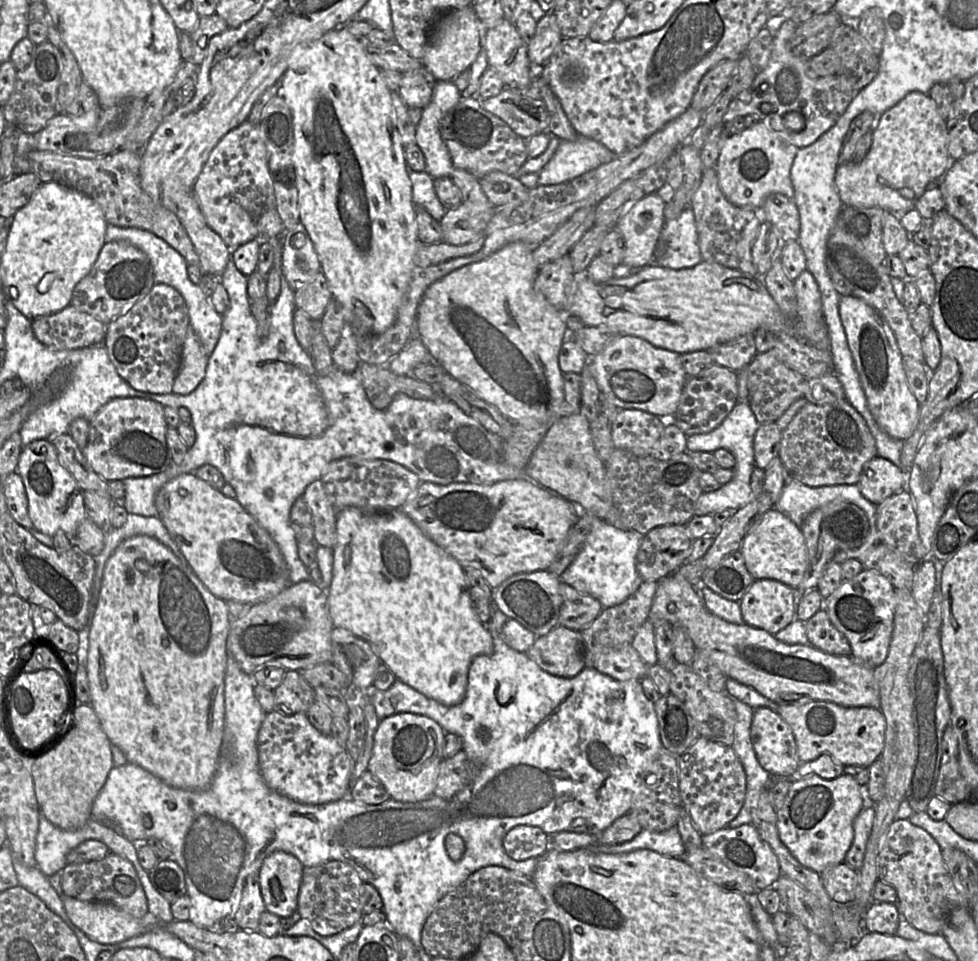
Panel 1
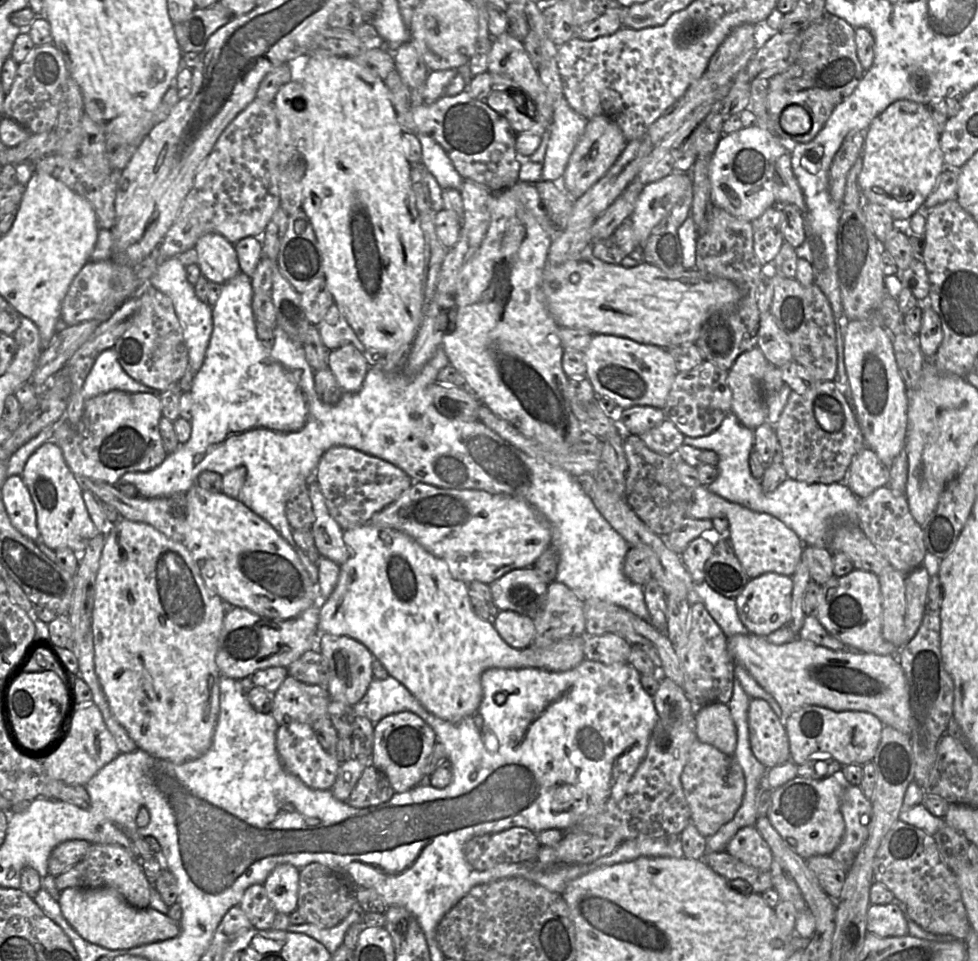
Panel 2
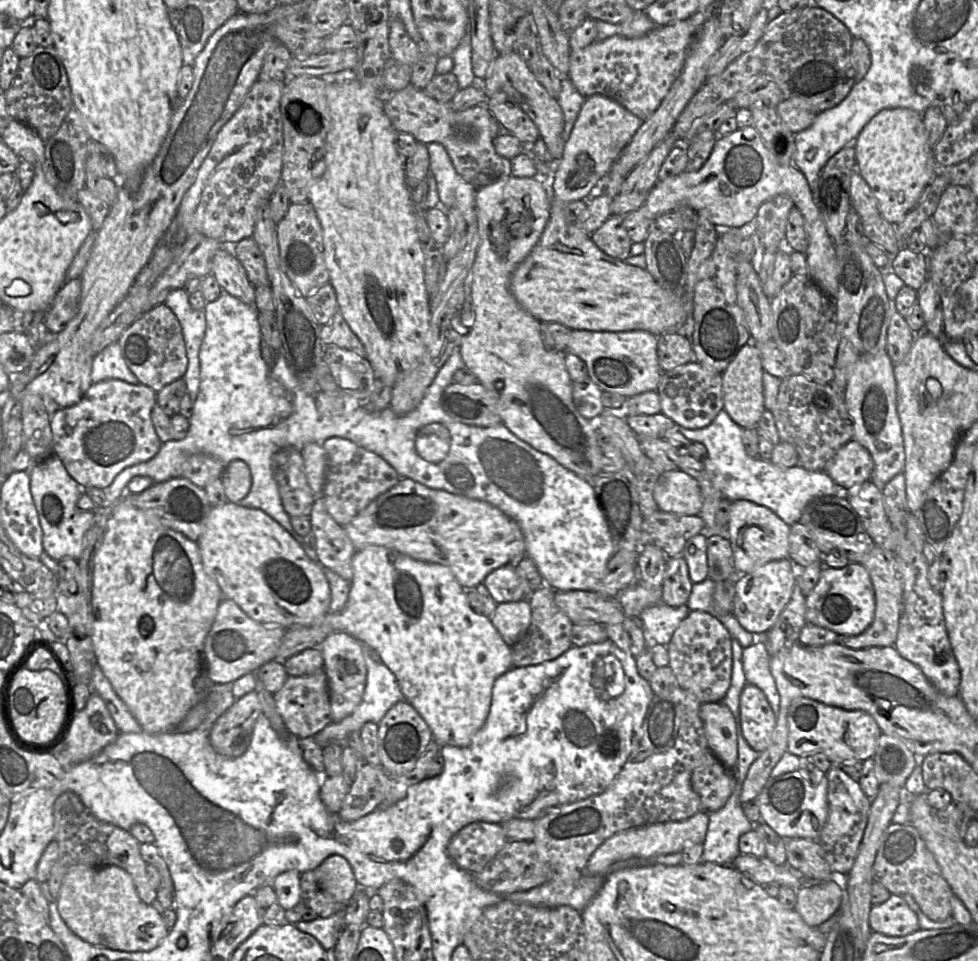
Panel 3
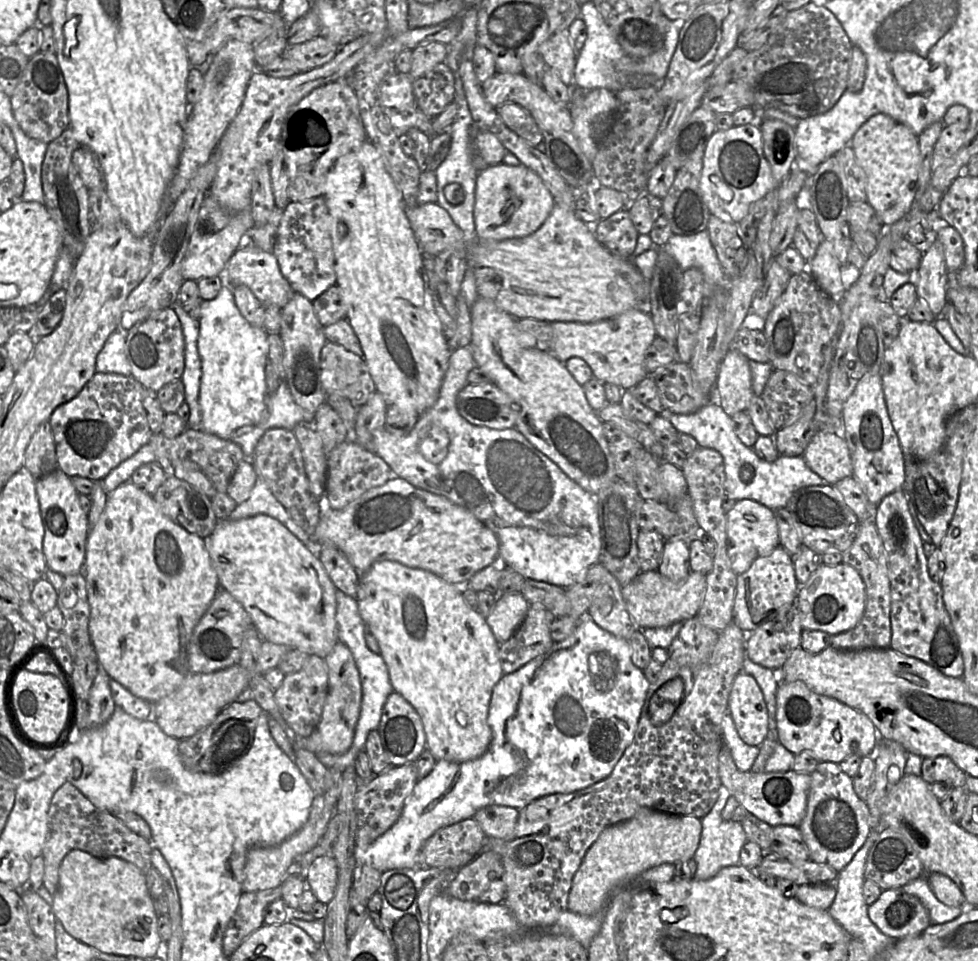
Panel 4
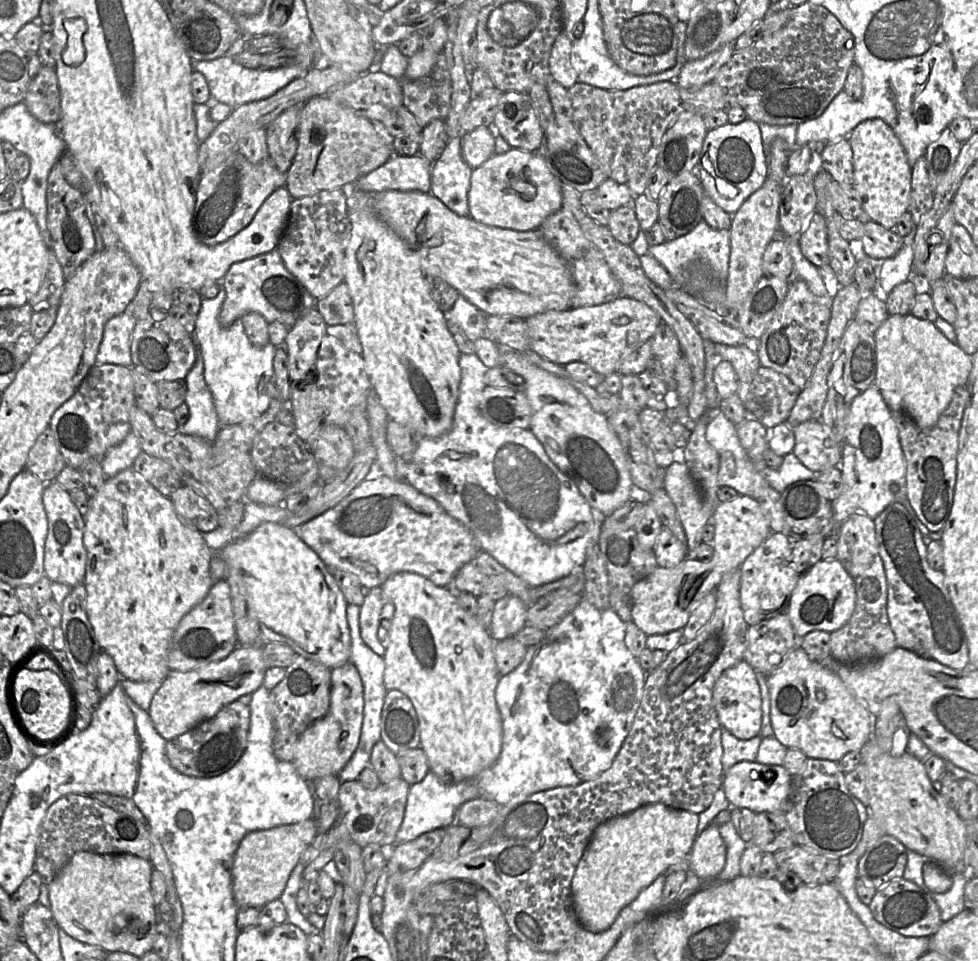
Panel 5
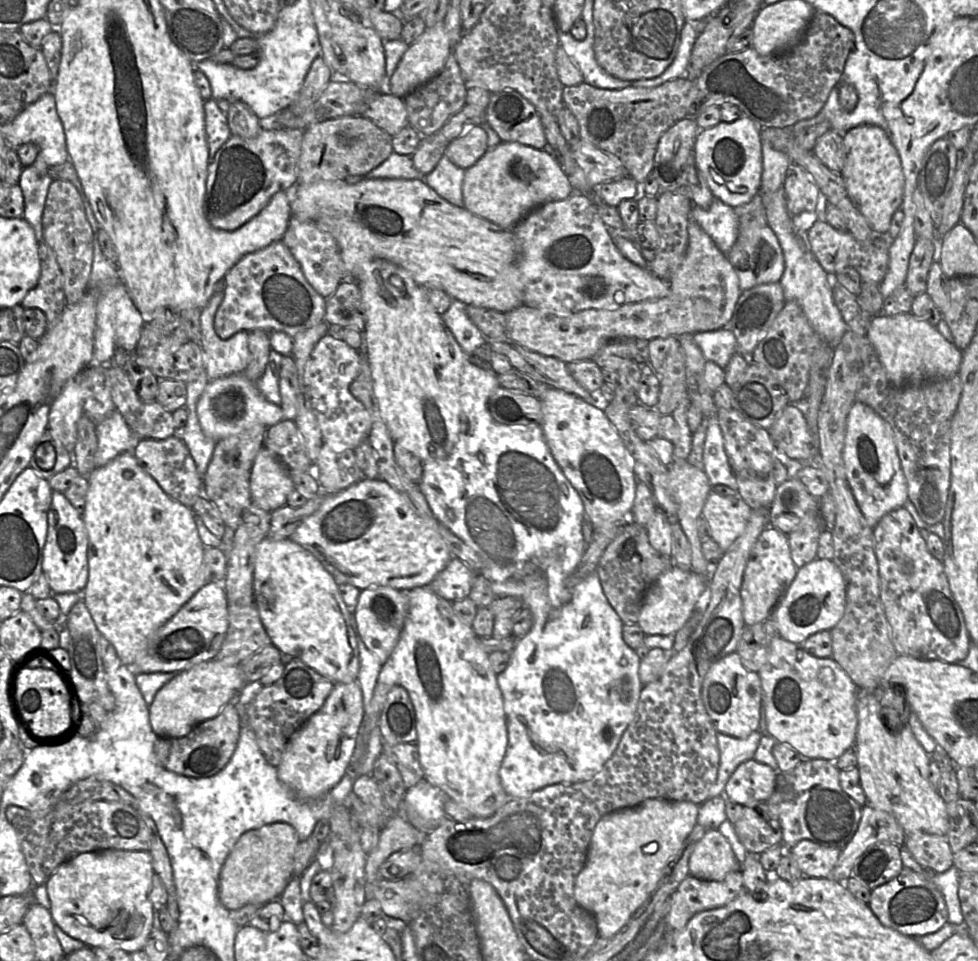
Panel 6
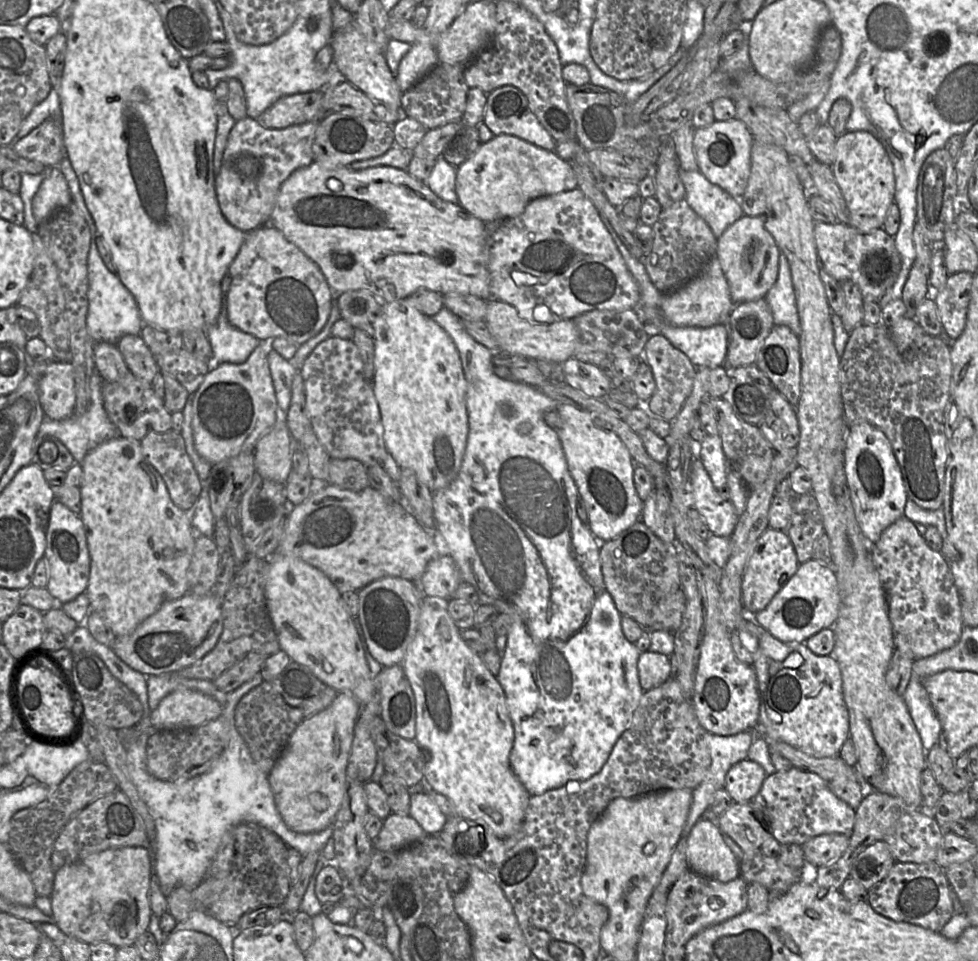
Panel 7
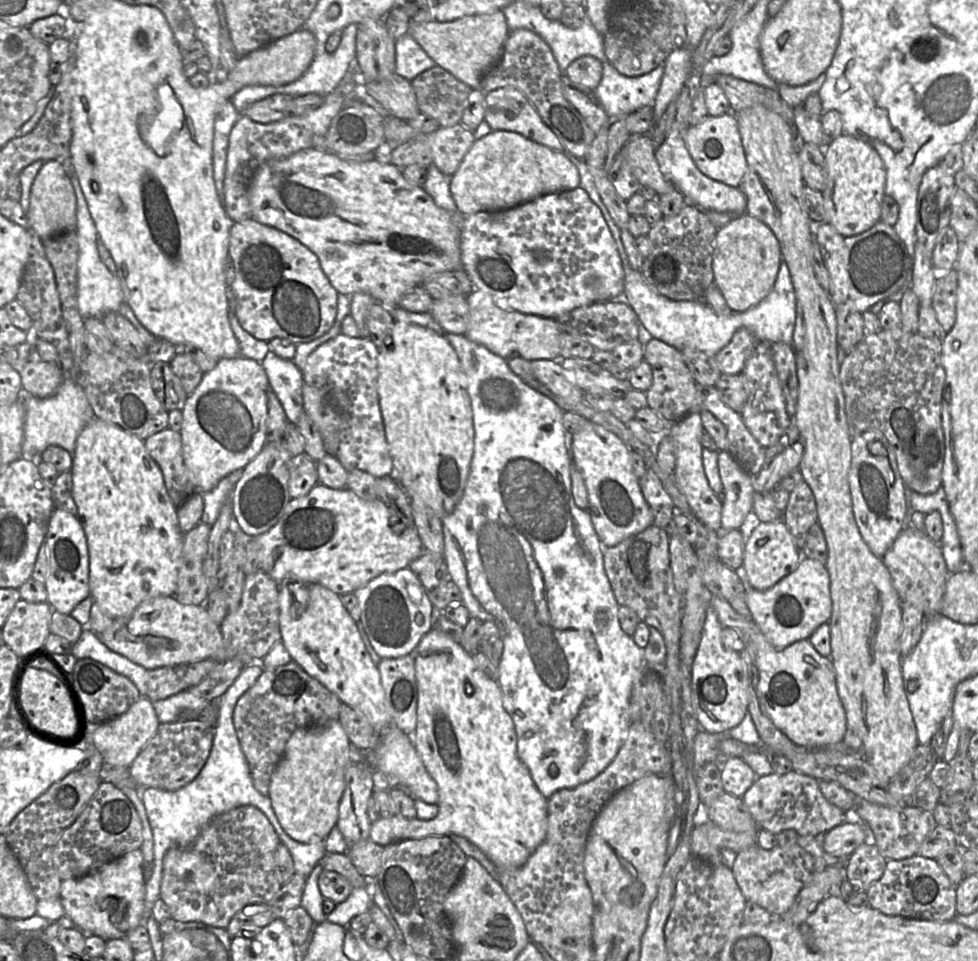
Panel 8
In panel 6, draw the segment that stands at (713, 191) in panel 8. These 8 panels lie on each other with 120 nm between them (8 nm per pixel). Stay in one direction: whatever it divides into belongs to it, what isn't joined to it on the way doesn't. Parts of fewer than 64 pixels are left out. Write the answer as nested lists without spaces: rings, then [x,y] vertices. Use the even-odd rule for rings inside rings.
[[[714,197],[707,209],[694,205],[691,217],[712,238],[719,250],[728,256],[738,238],[739,216],[734,208]]]

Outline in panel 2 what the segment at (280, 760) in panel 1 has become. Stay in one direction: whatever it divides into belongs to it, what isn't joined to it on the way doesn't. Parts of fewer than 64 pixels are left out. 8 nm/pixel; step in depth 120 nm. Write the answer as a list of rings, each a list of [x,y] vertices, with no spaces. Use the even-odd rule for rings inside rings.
[[[293,721],[279,725],[276,732],[276,750],[285,769],[300,778],[308,787],[318,790],[331,789],[341,763],[336,755],[322,748],[309,724]]]

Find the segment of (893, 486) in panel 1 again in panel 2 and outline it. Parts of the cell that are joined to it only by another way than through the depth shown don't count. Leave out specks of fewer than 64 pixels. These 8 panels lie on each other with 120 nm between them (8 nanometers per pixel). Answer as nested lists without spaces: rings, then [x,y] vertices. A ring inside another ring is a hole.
[[[868,447],[853,457],[844,481],[859,499],[866,498],[879,487],[887,486],[888,482],[889,468]]]

